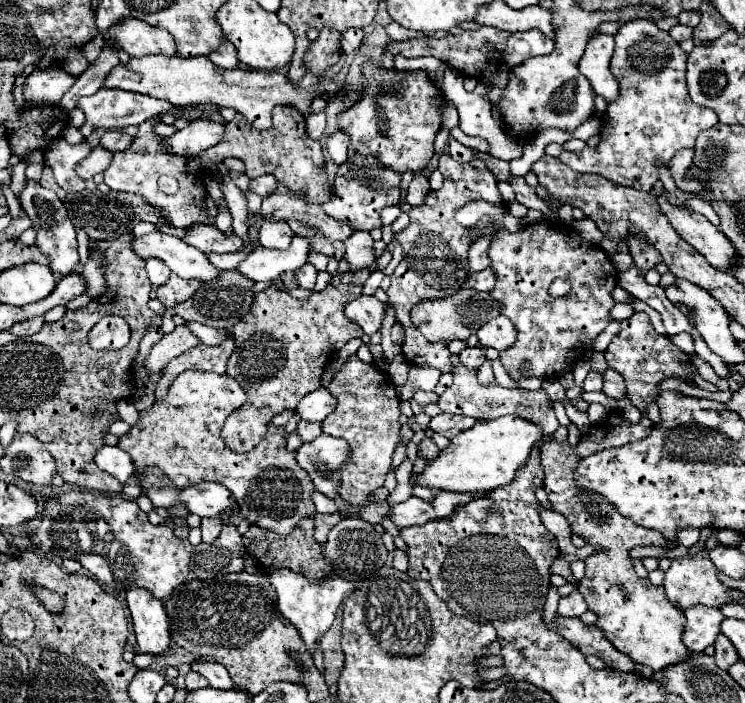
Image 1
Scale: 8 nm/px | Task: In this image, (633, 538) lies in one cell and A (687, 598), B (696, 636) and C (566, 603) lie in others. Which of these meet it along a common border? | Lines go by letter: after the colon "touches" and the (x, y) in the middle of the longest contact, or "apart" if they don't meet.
A: touches (669, 600)
B: touches (683, 630)
C: touches (584, 598)

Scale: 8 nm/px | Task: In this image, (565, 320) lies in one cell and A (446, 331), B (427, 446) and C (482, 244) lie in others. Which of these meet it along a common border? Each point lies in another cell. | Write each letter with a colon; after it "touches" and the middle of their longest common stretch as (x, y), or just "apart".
A: touches (495, 301)
B: apart
C: touches (488, 249)

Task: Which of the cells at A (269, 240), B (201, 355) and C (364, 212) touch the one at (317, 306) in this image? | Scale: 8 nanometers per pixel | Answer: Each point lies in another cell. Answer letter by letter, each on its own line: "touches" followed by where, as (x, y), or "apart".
A: apart
B: touches (231, 352)
C: apart

